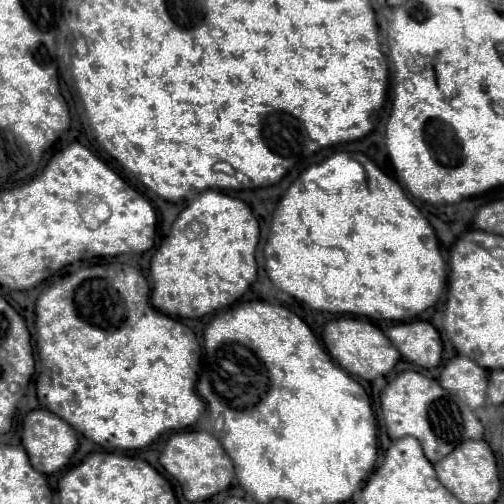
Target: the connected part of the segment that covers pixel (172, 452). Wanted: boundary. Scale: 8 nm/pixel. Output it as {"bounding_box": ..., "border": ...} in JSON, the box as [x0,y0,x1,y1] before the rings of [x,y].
{"bounding_box":[159,430,233,502],"border":[[[203,430],[173,434],[167,440],[167,444],[165,444],[165,448],[159,456],[159,462],[173,478],[179,480],[179,484],[183,488],[183,496],[189,502],[211,498],[213,494],[229,488],[231,482],[233,482],[233,462],[231,462],[231,458],[227,456],[227,452],[219,444],[219,440],[213,438],[211,434],[203,432]]]}

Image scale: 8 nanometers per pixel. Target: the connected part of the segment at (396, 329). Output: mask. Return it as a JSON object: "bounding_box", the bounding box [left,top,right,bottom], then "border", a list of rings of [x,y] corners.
{"bounding_box":[387,320,442,368],"border":[[[423,320],[393,324],[387,336],[397,346],[402,358],[422,368],[437,367],[442,358],[442,343],[437,330]]]}

